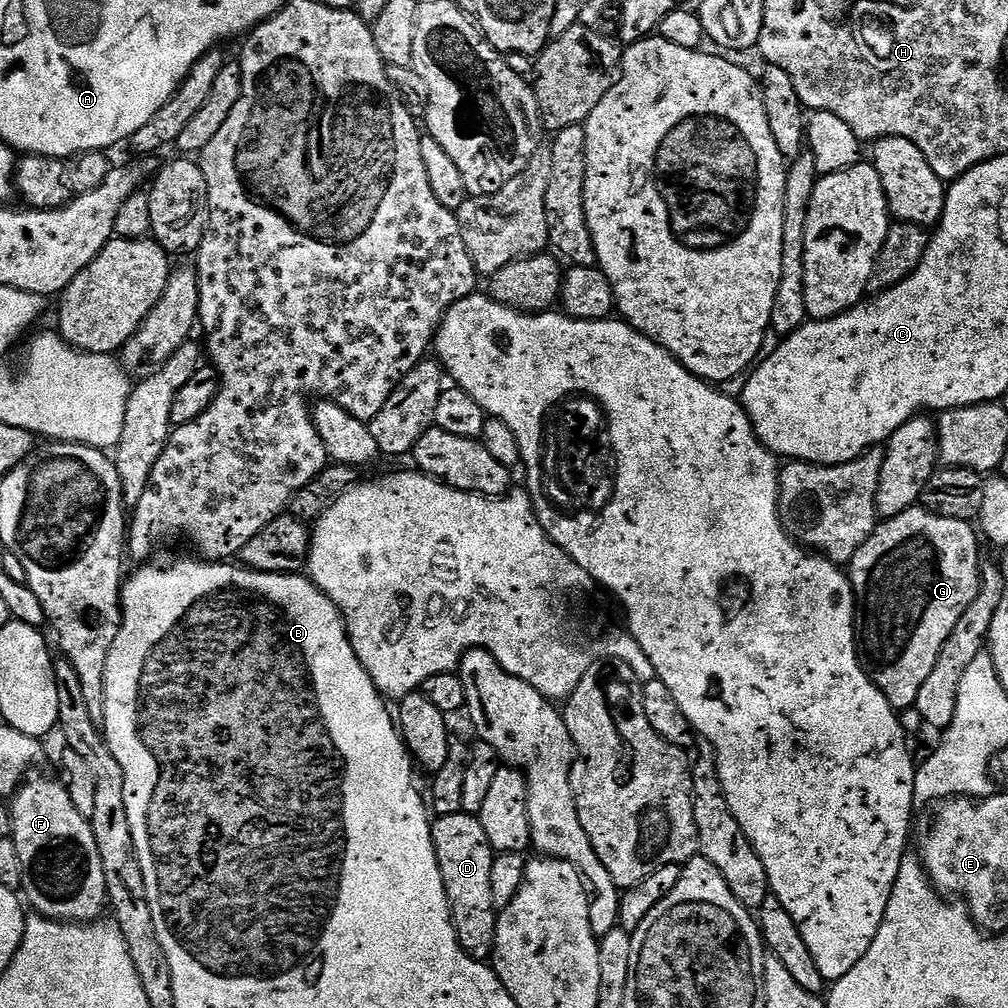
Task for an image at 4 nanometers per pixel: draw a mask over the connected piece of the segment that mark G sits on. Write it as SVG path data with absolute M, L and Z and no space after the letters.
M923 506L907 508L902 514L877 523L868 541L854 554L850 579L858 609L860 663L894 709L915 705L918 690L922 690L922 682L926 682L930 670L934 670L934 662L938 662L946 638L950 638L954 626L958 626L958 618L966 614L966 606L978 598L981 541L977 529L972 527L969 521L939 516Z

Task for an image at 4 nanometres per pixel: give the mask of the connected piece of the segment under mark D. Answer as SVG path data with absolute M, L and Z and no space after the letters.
M461 810L432 820L432 841L458 942L466 954L487 961L494 950L498 915L490 894L490 866L494 855L490 838L486 838L486 830L482 830L479 815Z

